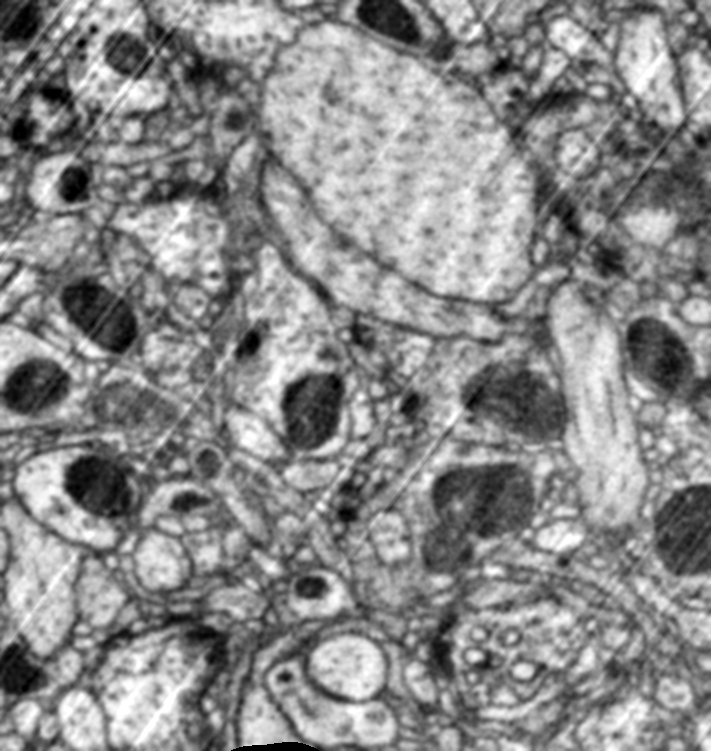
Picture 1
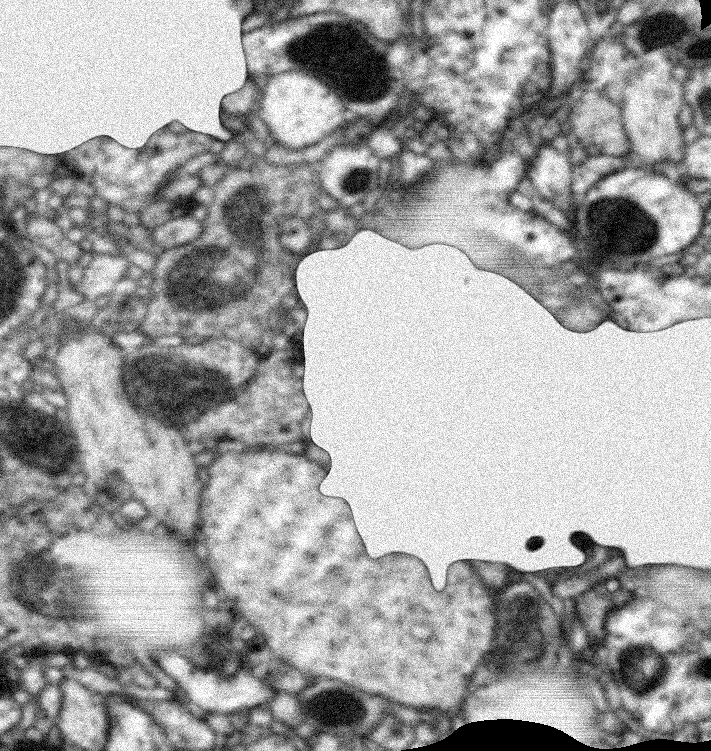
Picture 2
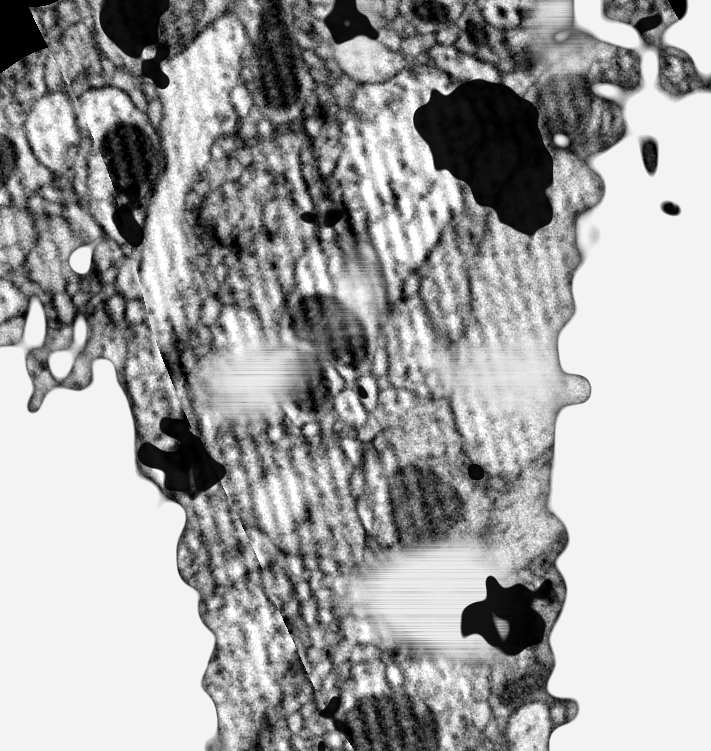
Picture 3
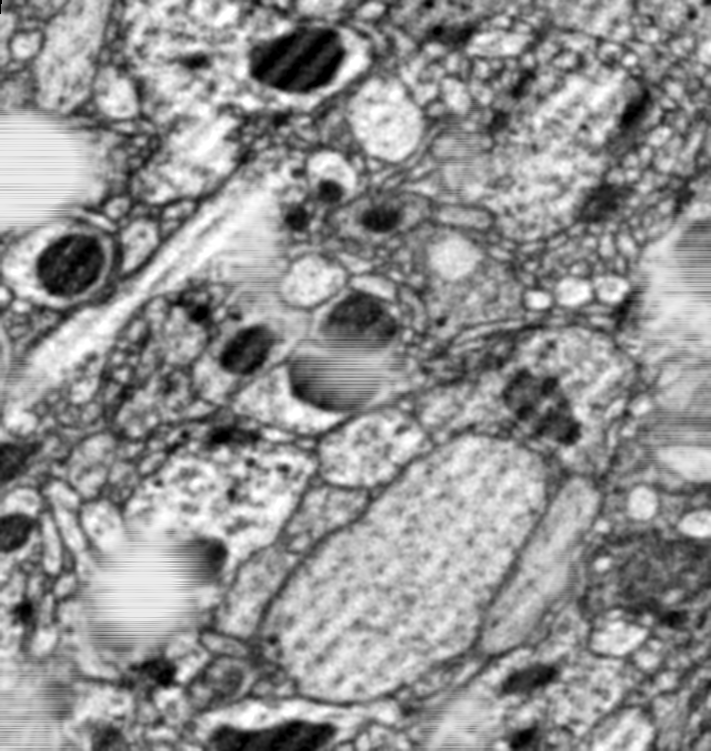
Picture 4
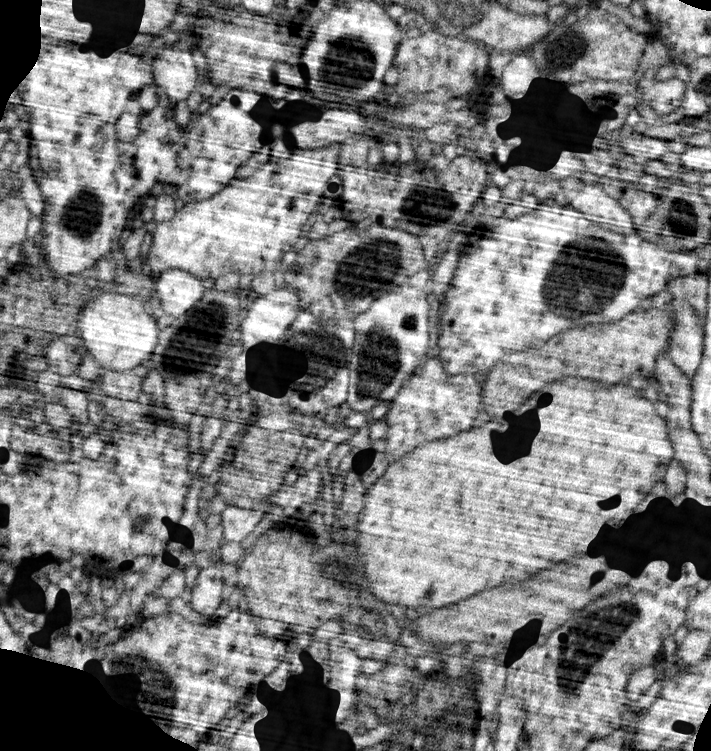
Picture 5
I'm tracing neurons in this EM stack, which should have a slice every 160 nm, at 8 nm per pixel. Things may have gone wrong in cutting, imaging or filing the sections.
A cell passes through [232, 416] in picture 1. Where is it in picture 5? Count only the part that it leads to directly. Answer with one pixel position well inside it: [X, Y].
[266, 320]

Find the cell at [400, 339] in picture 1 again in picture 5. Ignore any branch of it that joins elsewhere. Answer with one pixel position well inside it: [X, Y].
[433, 403]

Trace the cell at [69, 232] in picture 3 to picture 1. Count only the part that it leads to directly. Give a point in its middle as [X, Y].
[97, 595]

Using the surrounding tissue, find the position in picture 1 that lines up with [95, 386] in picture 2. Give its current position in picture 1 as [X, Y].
[601, 410]

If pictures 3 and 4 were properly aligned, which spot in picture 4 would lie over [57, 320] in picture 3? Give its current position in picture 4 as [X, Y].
[156, 130]

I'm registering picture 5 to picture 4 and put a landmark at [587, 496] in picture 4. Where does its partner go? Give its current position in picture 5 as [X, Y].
[399, 634]

